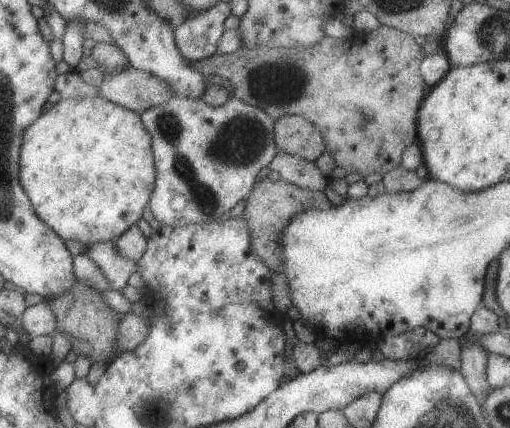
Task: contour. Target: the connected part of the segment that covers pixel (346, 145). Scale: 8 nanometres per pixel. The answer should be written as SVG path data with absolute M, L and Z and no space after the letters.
M383 26L381 29L376 31L378 33L378 37L374 40L374 37L370 35L370 33L366 33L366 35L362 35L362 39L360 39L360 35L356 37L356 39L348 38L346 41L344 39L335 39L332 37L325 36L318 44L314 46L299 46L296 48L270 48L265 46L256 46L256 47L248 47L247 45L244 48L241 48L239 51L236 51L232 54L219 54L218 52L208 60L192 62L191 64L197 68L204 76L209 77L210 75L219 75L231 83L231 86L234 88L234 97L247 102L248 104L254 105L263 111L266 111L275 121L284 118L285 116L303 116L306 117L310 122L313 122L316 125L316 128L323 134L327 150L334 157L335 163L338 167L343 168L347 174L357 173L361 174L363 177L374 173L382 173L384 175L388 174L390 171L401 167L401 162L403 161L403 154L407 152L407 150L419 141L418 134L418 125L419 125L419 110L420 110L420 99L422 99L422 95L424 95L424 83L422 83L422 75L420 74L420 63L423 61L425 57L421 46L414 41L414 37L412 34L405 33L404 31L389 27Z

